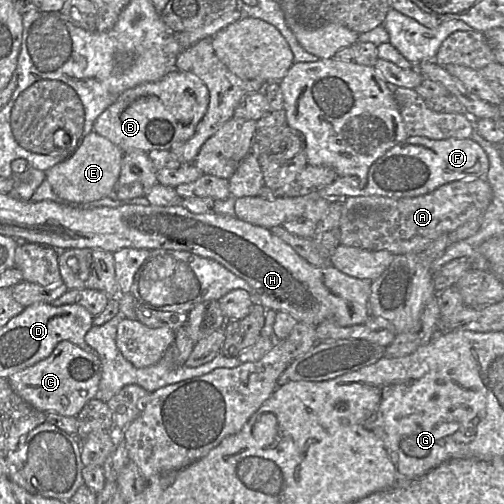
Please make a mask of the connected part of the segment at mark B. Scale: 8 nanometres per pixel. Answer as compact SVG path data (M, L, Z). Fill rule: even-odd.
M174 69L161 79L139 84L122 92L95 120L93 131L124 150L148 153L170 150L191 138L205 115L209 91L205 83L190 72Z

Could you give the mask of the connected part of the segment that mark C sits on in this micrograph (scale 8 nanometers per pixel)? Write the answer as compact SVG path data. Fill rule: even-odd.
M67 341L60 342L47 358L36 364L16 372L7 378L13 391L36 409L51 414L76 417L85 404L94 399L99 390L102 378L101 361L75 344Z

